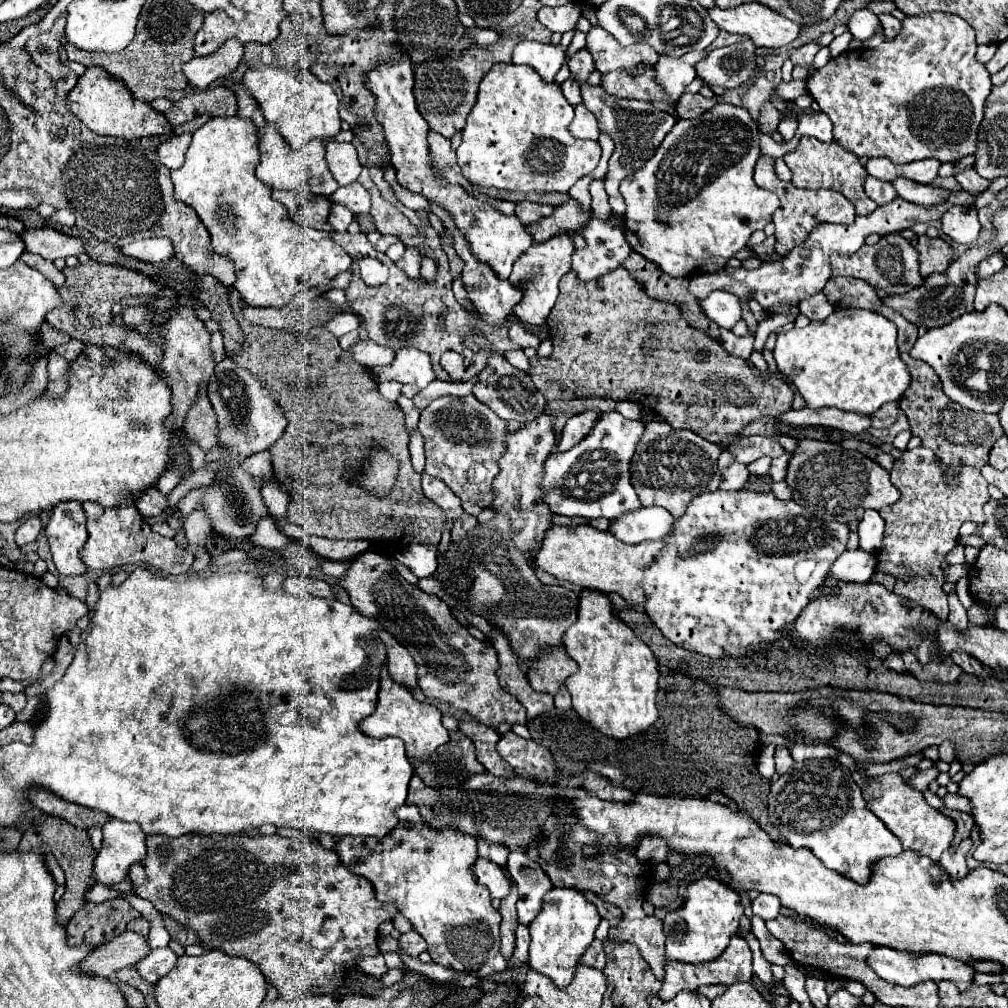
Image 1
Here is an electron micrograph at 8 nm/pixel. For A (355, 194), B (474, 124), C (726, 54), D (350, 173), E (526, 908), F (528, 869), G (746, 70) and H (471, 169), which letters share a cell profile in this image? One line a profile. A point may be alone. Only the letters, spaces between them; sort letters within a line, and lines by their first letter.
A
B H
C G
D
E F

